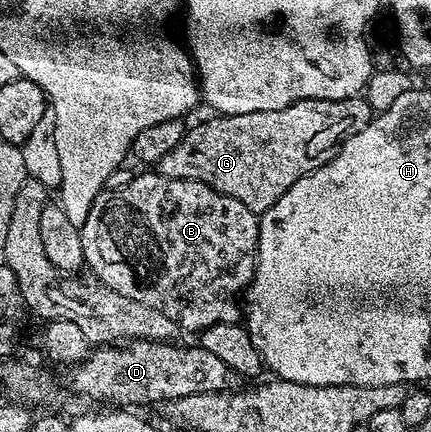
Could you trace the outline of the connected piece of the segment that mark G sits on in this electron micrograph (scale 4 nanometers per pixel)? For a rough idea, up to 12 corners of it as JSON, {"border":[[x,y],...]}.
{"border":[[364,97],[209,116],[156,164],[265,213],[375,117]]}

